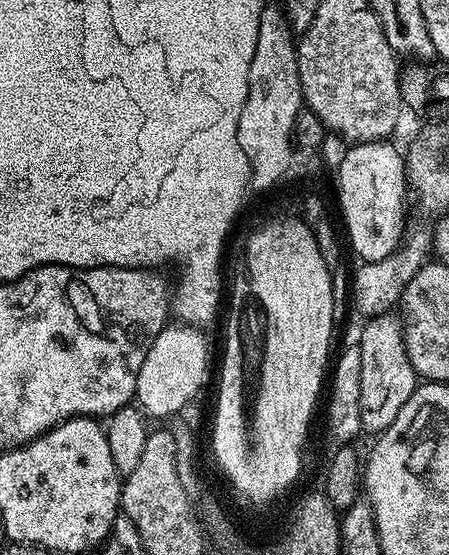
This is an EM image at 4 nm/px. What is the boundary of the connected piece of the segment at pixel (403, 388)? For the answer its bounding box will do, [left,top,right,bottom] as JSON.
[358,314,418,434]

